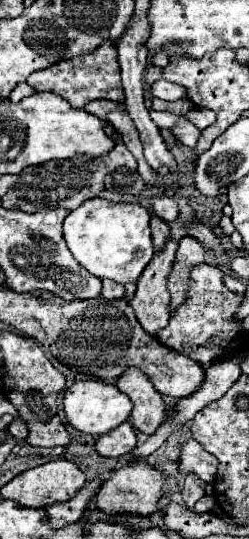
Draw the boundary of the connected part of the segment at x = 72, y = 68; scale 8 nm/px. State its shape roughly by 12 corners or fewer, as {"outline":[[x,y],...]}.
{"outline":[[116,45],[34,71],[28,85],[76,107],[124,103]]}

